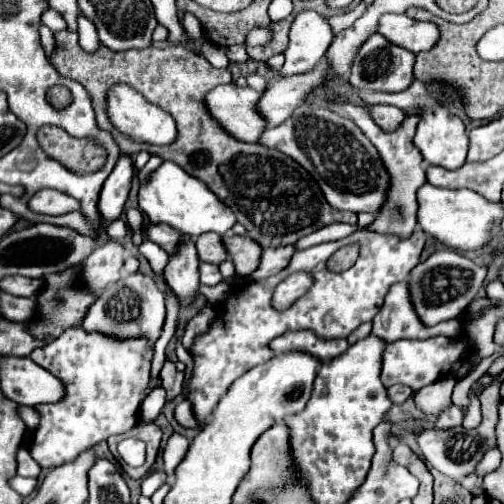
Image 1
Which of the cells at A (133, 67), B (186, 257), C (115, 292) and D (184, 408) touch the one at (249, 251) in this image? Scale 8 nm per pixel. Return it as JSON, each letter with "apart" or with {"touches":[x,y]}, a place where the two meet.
{"A":{"touches":[255,241]},"B":"apart","C":"apart","D":"apart"}

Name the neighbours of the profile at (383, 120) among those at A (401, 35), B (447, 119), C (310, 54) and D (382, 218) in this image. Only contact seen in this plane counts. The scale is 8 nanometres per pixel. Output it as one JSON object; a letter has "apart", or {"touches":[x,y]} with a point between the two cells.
{"A":"apart","B":{"touches":[390,105]},"C":"apart","D":{"touches":[380,126]}}

